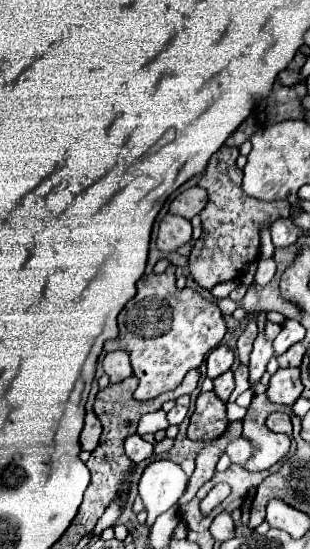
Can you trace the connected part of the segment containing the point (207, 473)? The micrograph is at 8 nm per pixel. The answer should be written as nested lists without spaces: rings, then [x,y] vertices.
[[[243,421],[231,423],[229,429],[227,429],[227,433],[225,433],[221,439],[217,439],[215,443],[211,443],[209,447],[205,447],[205,449],[197,455],[197,461],[195,461],[197,465],[195,465],[193,475],[189,477],[189,485],[187,485],[187,489],[185,489],[185,497],[181,497],[181,501],[179,501],[177,505],[189,503],[189,501],[195,497],[195,493],[199,491],[199,487],[201,487],[203,483],[207,483],[207,481],[213,477],[213,471],[215,471],[215,465],[217,465],[219,455],[223,453],[223,447],[225,447],[231,439],[235,439],[235,437],[241,435],[241,423],[243,423]]]

